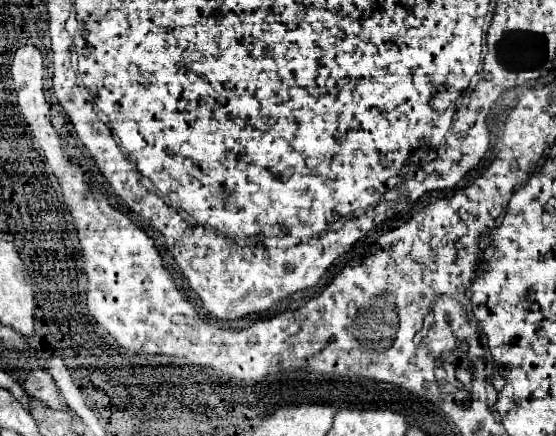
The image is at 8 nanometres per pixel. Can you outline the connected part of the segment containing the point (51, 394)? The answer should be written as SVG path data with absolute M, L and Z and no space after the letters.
M33 372L33 376L29 376L21 386L23 386L23 390L25 390L29 396L45 402L45 404L51 406L53 410L59 410L59 408L61 408L61 410L69 410L69 408L61 402L61 398L59 398L59 394L57 394L57 386L53 384L53 378L51 378L49 372Z

